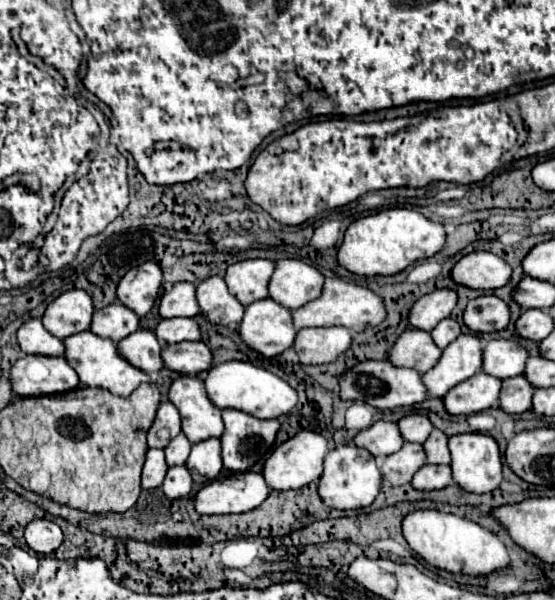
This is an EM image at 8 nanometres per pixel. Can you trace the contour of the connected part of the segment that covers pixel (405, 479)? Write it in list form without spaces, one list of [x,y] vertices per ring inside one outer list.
[[[405,443],[397,453],[385,459],[381,473],[391,485],[405,485],[411,481],[413,473],[417,473],[423,465],[425,465],[425,451],[421,449],[421,445]]]

